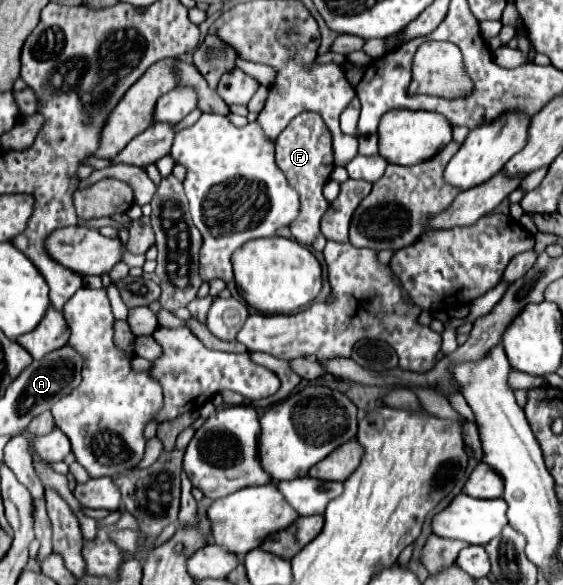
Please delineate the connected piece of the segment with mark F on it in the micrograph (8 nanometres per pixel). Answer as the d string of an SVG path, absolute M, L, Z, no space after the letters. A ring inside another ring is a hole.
M302 112L300 116L292 118L292 122L276 138L276 164L284 172L288 184L300 196L300 212L288 228L290 228L292 236L296 238L296 242L300 242L304 246L312 246L312 242L320 234L320 218L324 216L324 212L330 206L330 202L322 196L322 188L330 180L330 174L334 170L332 136L330 136L324 120L320 120L320 114Z

